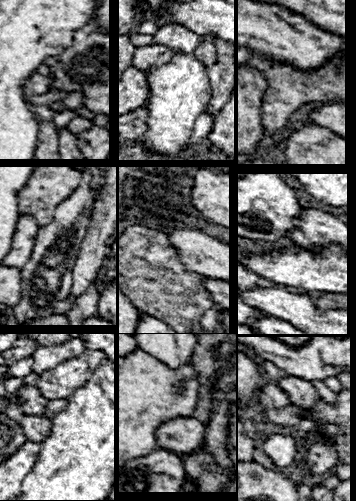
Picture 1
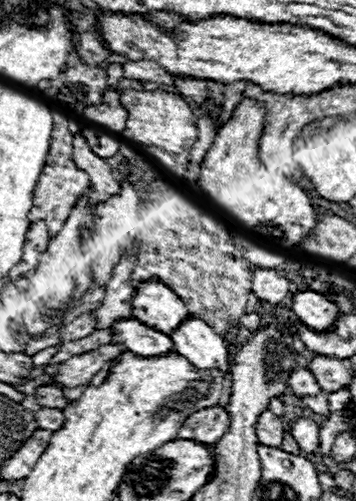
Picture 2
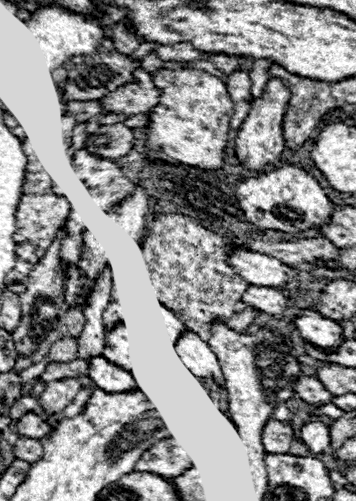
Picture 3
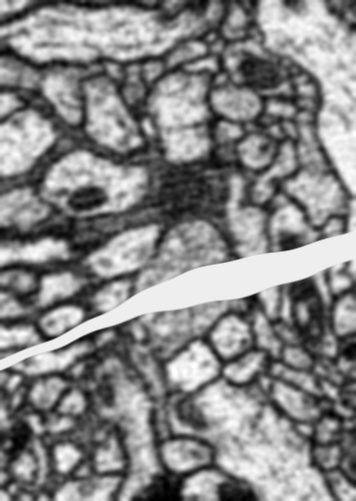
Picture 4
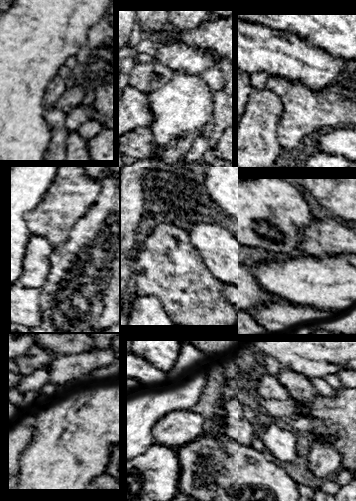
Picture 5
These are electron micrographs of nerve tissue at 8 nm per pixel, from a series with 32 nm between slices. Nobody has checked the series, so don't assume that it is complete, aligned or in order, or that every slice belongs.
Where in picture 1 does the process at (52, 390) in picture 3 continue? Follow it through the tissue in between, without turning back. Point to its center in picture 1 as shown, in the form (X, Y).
(73, 374)

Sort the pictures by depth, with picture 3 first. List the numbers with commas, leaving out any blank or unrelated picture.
3, 2, 4, 1, 5

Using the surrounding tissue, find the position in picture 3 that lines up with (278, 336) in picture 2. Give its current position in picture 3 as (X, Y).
(274, 344)

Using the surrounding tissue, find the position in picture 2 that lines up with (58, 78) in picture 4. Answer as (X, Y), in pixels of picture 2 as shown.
(288, 103)

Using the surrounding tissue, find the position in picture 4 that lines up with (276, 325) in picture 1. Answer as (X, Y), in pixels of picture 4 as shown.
(71, 307)

